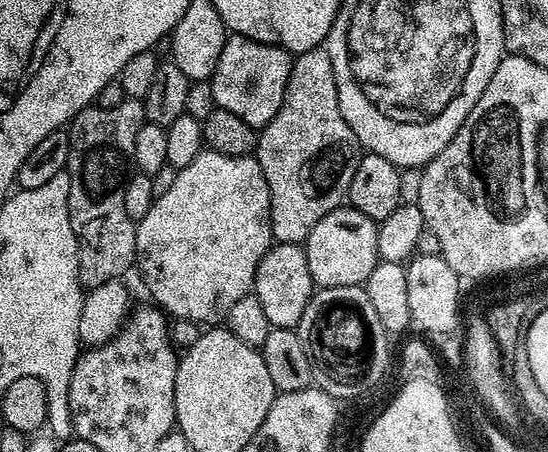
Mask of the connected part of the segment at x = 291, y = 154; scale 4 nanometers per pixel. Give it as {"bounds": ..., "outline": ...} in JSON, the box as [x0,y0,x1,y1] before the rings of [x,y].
{"bounds":[256,49,360,243],"outline":[[[326,49],[309,50],[291,61],[284,100],[276,116],[261,127],[256,157],[270,193],[270,232],[275,243],[305,243],[312,228],[347,201],[360,147],[340,112],[336,76]]]}

